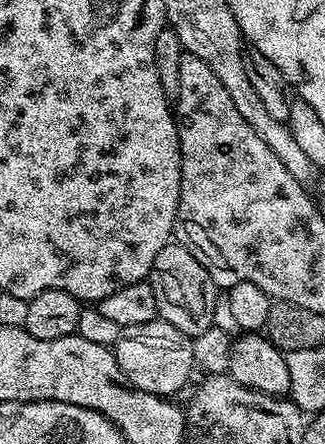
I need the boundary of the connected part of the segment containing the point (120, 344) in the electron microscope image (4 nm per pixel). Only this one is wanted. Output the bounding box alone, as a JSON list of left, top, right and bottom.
[113,320,196,396]

